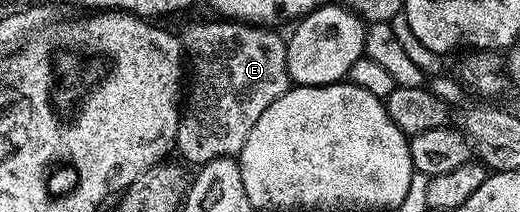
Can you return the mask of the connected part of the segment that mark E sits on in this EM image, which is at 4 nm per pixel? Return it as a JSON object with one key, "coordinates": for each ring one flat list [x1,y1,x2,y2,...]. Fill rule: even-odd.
{"coordinates":[[226,18,211,19,215,20,195,20,178,33,189,79,175,148,188,165,194,166,222,156,238,157,245,138,249,138,249,130,257,126,257,118,292,87,287,69,287,41,275,33,278,31]]}

